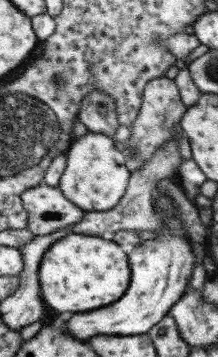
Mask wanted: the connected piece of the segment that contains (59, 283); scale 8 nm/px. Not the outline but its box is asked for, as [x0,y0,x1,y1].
[40,235,130,313]

